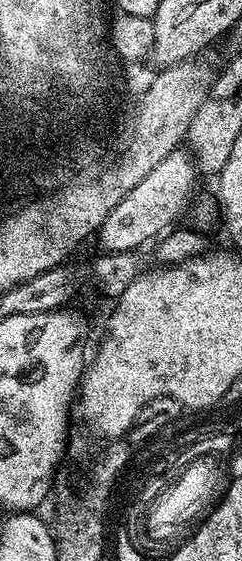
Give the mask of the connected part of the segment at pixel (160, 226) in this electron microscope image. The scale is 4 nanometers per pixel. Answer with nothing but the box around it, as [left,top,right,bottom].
[97,149,197,252]

